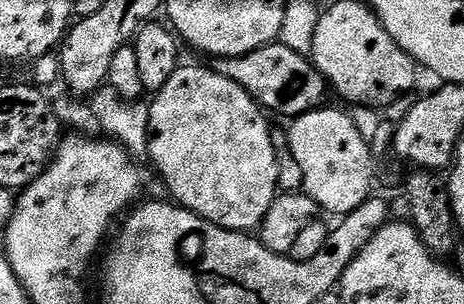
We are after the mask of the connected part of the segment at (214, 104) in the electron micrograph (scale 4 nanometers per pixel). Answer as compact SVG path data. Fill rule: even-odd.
M197 65L179 67L167 79L167 83L152 98L153 106L148 106L149 113L149 143L147 157L153 160L153 165L157 168L159 176L165 180L165 185L169 188L169 193L174 202L182 209L188 209L196 217L202 217L205 221L211 222L212 225L218 225L220 229L230 231L253 231L260 226L261 220L264 219L267 211L273 206L275 196L278 194L277 187L277 157L273 154L273 141L269 138L269 125L265 122L266 114L260 105L250 97L243 87L239 87L231 79L227 79L219 71L213 73L209 69L200 69Z

